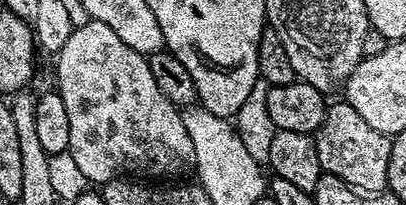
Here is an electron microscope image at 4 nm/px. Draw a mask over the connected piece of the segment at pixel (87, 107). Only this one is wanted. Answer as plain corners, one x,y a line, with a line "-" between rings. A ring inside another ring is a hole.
87,20
83,25
75,26
73,35
69,35
69,40
65,43
65,47
61,47
59,53
54,54
55,61
55,81
57,91
61,95
61,100
65,102
65,112
69,114
69,147
67,152
71,153
74,162
77,163
79,170
85,175
85,179
89,183
97,183
96,186
102,187
109,181
122,178
124,175
138,175
143,179
175,179
178,173
189,170
195,164
192,140
185,131
185,124
182,123
182,115
180,106
174,105
169,99
165,99
165,95
161,95
161,91
157,87
157,83
153,80
153,71
149,71
149,63
147,57
129,47
124,40
120,38
105,23
95,20

